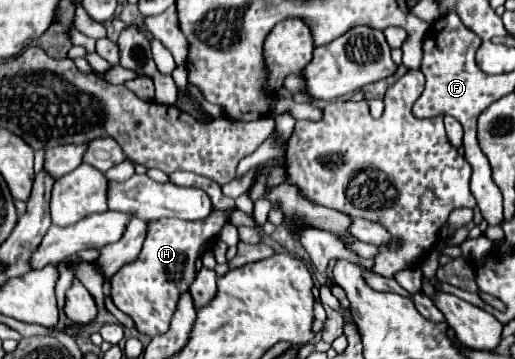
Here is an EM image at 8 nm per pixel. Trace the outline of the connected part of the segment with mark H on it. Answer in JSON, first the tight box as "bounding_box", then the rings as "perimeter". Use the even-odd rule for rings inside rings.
{"bounding_box":[110,172,234,338],"perimeter":[[[172,172],[172,174],[168,174],[168,180],[172,184],[192,186],[192,188],[200,188],[200,190],[208,192],[208,196],[212,200],[212,214],[202,222],[164,220],[164,218],[148,222],[148,232],[146,232],[146,240],[144,240],[140,258],[136,262],[132,262],[132,266],[124,266],[124,270],[120,270],[120,274],[116,274],[116,278],[112,278],[112,282],[110,282],[112,284],[112,302],[134,320],[136,330],[140,334],[150,336],[150,338],[164,334],[168,330],[172,314],[178,304],[178,298],[184,292],[188,292],[190,284],[196,278],[194,262],[200,258],[200,252],[208,242],[210,244],[216,242],[222,226],[228,222],[230,210],[234,210],[234,200],[224,196],[220,192],[220,186],[216,186],[216,182],[212,182],[210,178],[196,176],[192,172]]]}

